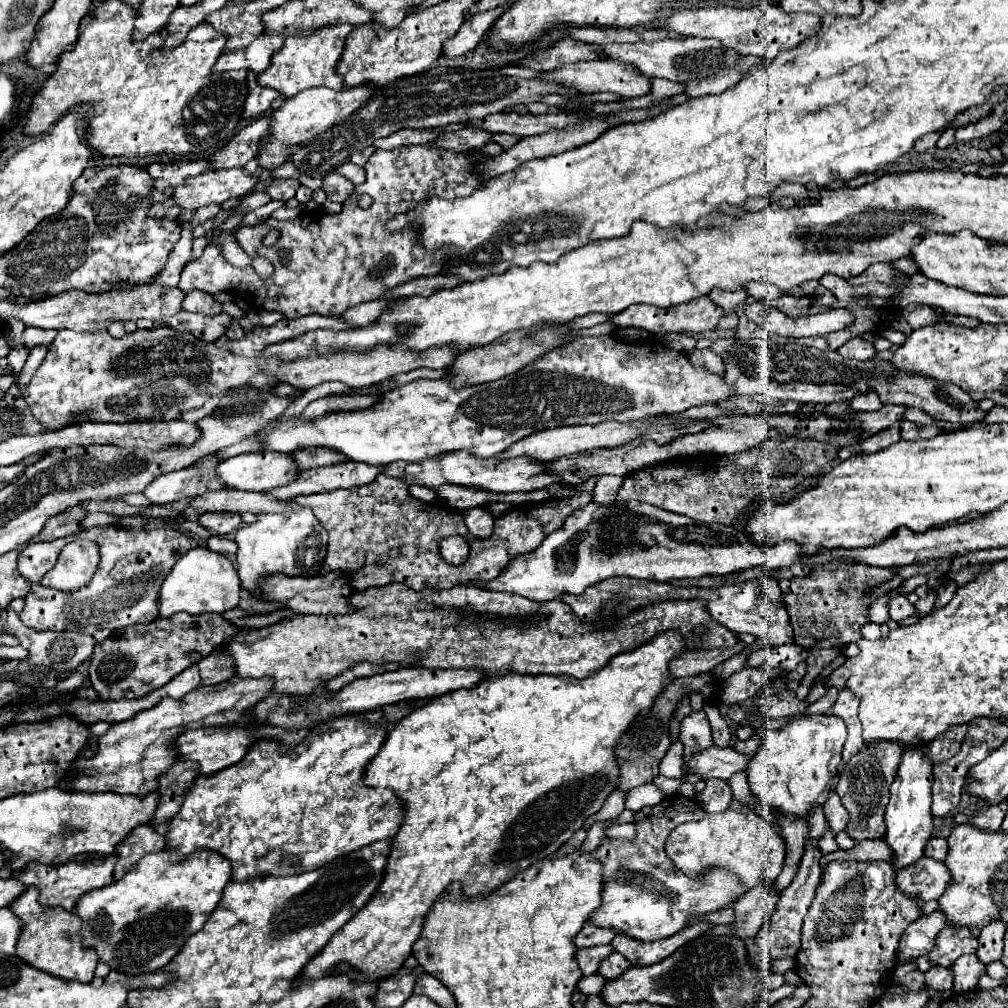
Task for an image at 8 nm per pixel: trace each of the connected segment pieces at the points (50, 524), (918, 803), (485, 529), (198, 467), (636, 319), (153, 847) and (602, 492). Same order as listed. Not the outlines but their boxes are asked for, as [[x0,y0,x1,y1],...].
[[32,506,88,542],[884,748,932,870],[462,508,494,540],[144,454,224,504],[612,296,724,334],[114,826,164,880],[594,476,624,504]]

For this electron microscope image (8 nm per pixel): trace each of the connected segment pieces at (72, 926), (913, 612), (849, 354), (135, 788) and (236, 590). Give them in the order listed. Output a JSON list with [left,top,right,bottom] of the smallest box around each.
[[10,886,98,982],[890,596,918,622],[838,338,876,360],[68,676,272,798],[160,548,240,616]]

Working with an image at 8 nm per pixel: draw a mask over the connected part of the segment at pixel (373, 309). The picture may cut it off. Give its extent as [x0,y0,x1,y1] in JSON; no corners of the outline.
[342,300,394,326]

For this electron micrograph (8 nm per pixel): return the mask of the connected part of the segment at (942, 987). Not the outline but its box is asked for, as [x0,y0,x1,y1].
[926,966,952,992]

